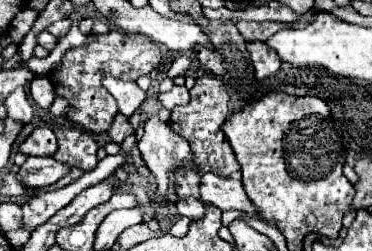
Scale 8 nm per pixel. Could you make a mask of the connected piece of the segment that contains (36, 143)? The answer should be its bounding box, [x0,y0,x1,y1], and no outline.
[19,128,57,156]

